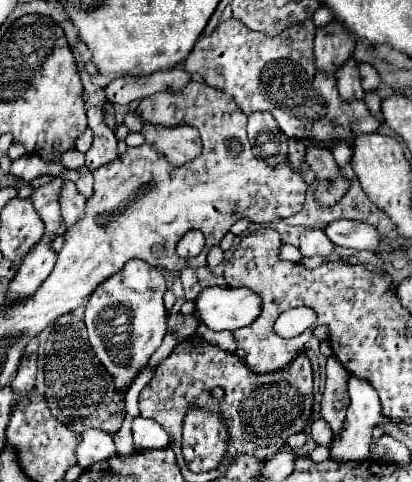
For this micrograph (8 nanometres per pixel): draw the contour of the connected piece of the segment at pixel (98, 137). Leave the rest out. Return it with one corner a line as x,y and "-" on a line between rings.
88,107
88,127
94,131
92,149
86,153
86,167
96,171
104,163
110,163
118,157
114,131
104,121
104,111
100,107

